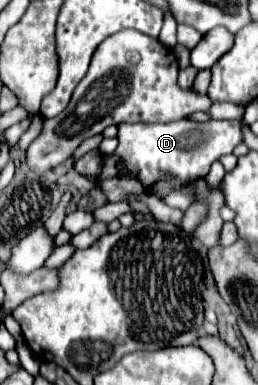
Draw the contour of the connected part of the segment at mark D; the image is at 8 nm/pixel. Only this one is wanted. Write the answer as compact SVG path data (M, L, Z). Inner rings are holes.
M238 119L230 121L172 121L172 123L122 123L118 131L118 149L104 157L104 167L98 185L104 189L108 201L124 201L128 193L148 191L162 173L178 175L182 181L206 177L210 165L234 151L242 139L242 125Z

